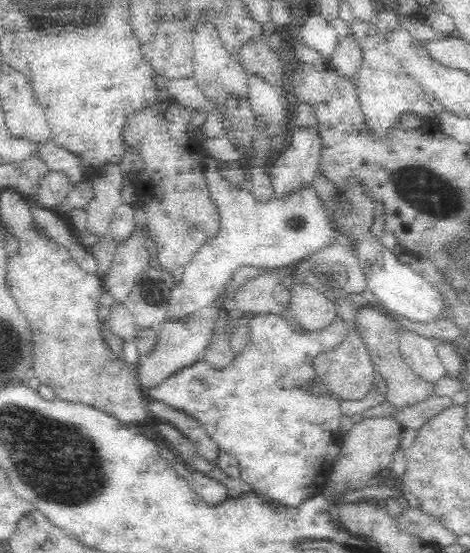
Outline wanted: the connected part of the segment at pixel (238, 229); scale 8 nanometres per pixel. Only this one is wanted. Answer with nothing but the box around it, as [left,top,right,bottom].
[167,161,335,323]

